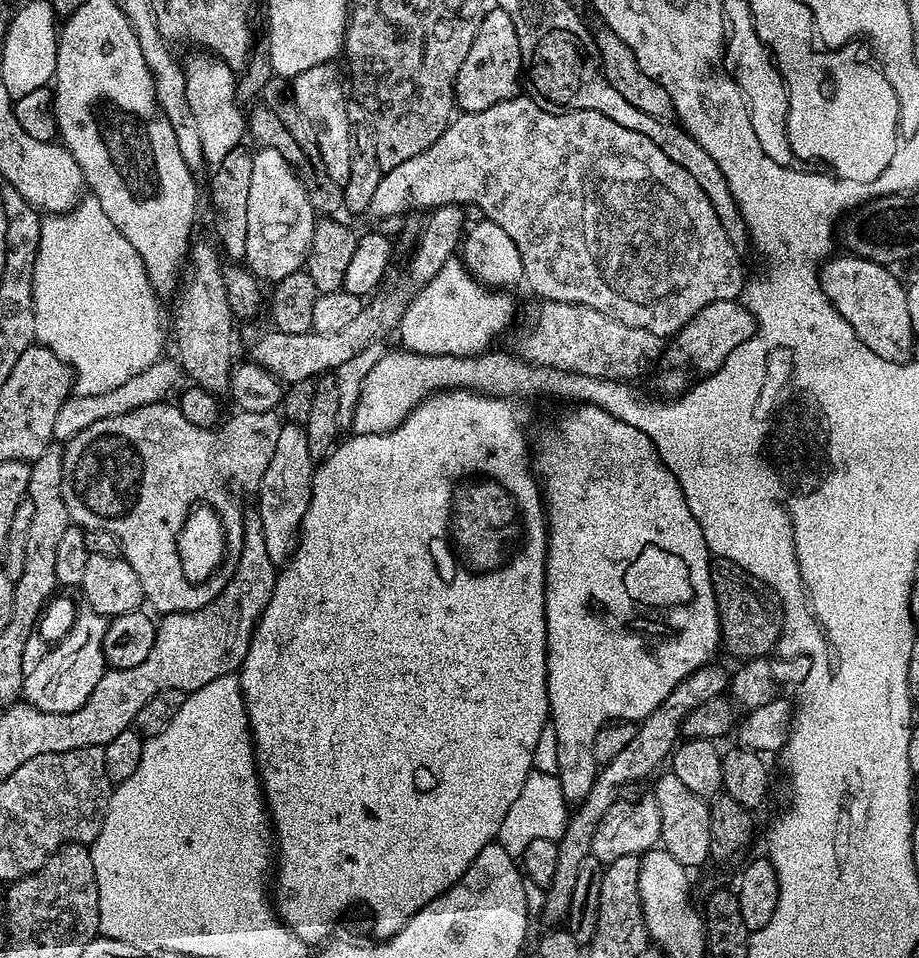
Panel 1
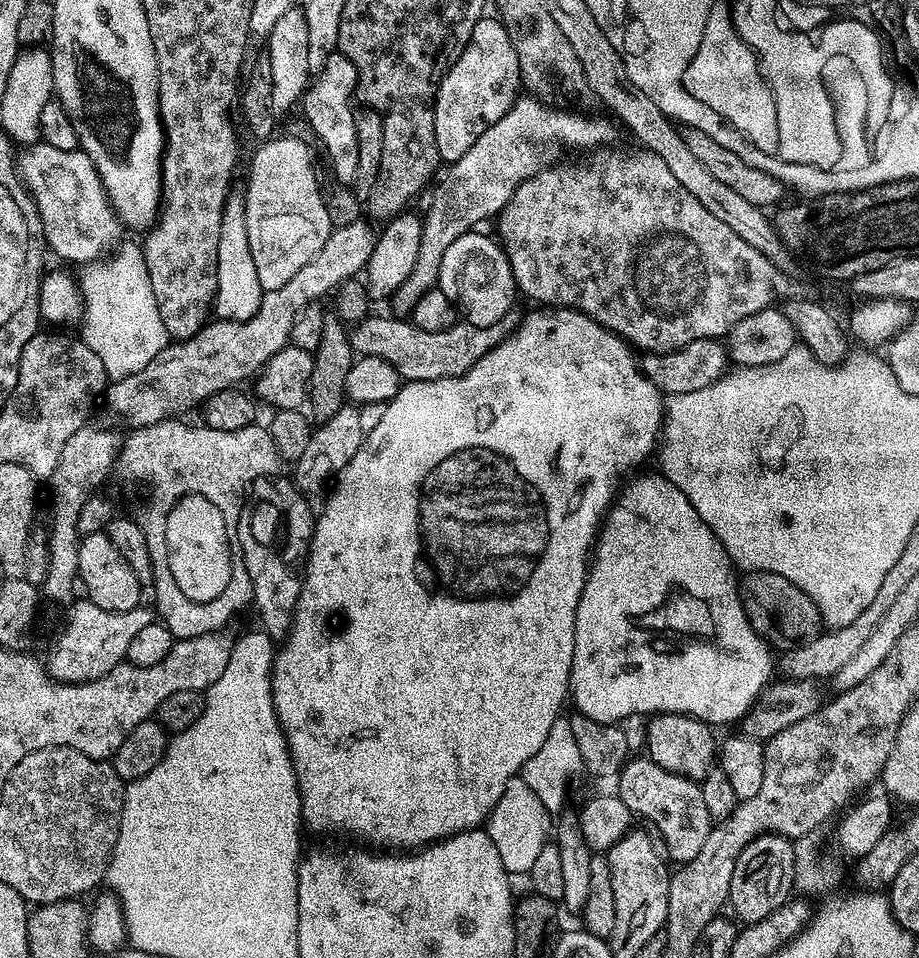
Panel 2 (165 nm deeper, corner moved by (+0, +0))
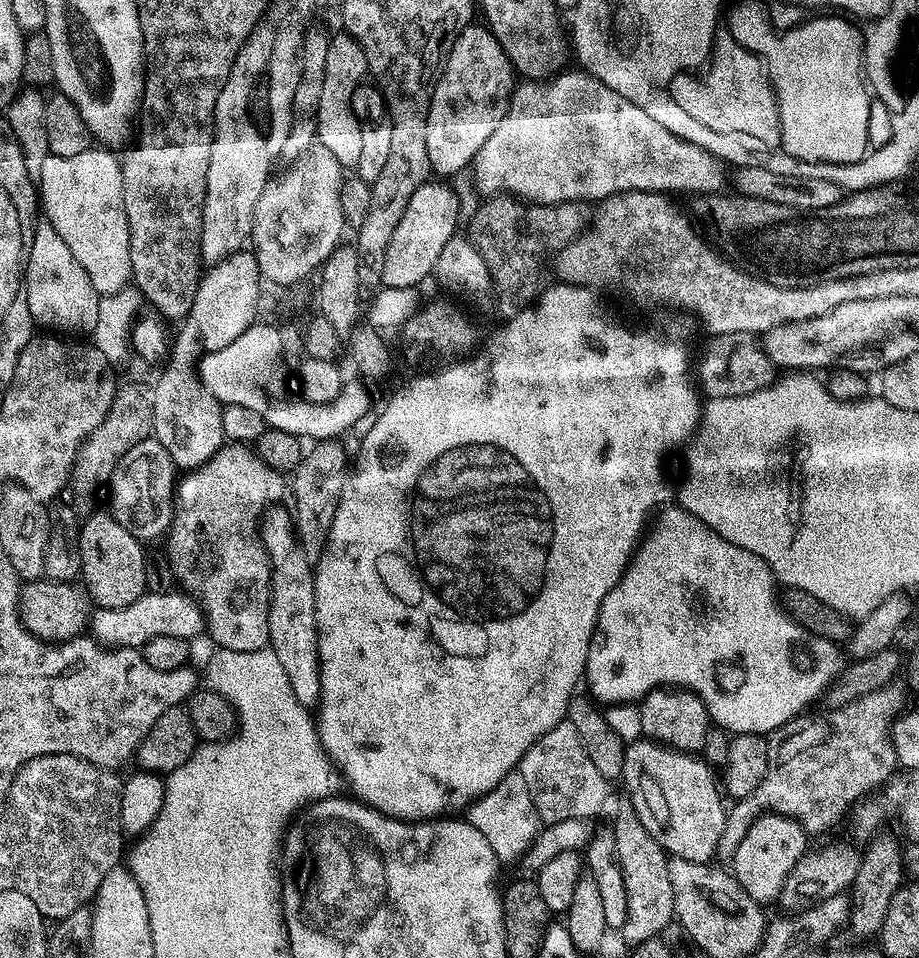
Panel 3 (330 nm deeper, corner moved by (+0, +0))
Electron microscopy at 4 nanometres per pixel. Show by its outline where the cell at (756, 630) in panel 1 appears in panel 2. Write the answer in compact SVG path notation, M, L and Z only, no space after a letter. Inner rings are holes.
M749 571L745 576L748 577L739 581L740 601L750 626L760 635L760 639L767 640L773 649L787 650L806 642L814 642L814 638L820 636L820 611L818 606L814 606L810 594L777 572Z

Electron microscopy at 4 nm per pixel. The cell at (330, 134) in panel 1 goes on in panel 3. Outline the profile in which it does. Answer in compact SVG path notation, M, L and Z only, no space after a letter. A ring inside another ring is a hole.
M340 30L323 49L326 54L326 79L322 82L322 98L318 101L316 115L316 138L319 144L326 146L334 158L346 170L355 169L362 147L362 126L352 107L354 90L365 83L368 76L366 54L360 43L347 32Z

